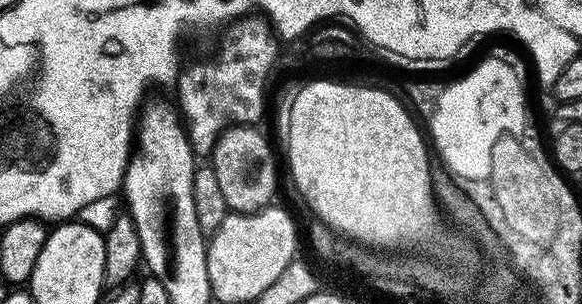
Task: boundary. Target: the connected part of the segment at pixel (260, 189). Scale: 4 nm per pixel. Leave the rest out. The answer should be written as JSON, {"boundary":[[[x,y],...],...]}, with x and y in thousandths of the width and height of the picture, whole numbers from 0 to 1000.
{"boundary":[[[438,411],[397,418],[376,454],[376,474],[366,500],[366,546],[380,609],[380,635],[387,635],[392,684],[405,707],[438,707],[443,694],[459,691],[474,664],[473,638],[479,628],[479,549],[473,539],[473,497],[445,428]]]}

